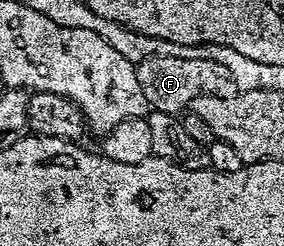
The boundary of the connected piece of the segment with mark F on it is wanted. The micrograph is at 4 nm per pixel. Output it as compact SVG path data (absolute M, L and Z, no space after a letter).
M148 57L144 62L136 65L138 87L142 87L145 102L157 113L180 115L191 106L194 99L199 97L217 97L226 99L235 97L237 90L234 82L225 79L224 71L218 67L215 59L207 61L204 57Z

